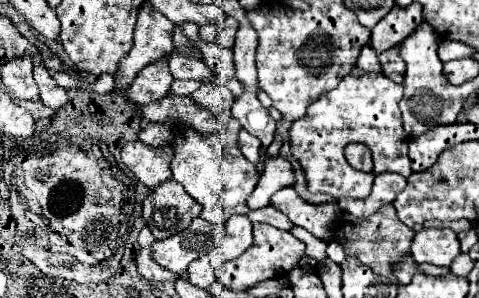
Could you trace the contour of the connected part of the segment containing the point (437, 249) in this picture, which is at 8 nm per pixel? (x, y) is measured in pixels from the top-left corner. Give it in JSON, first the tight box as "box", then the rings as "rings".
{"box":[411,229,461,267],"rings":[[[421,229],[411,245],[413,259],[421,263],[431,263],[439,267],[449,267],[451,261],[461,255],[459,239],[447,229]]]}

